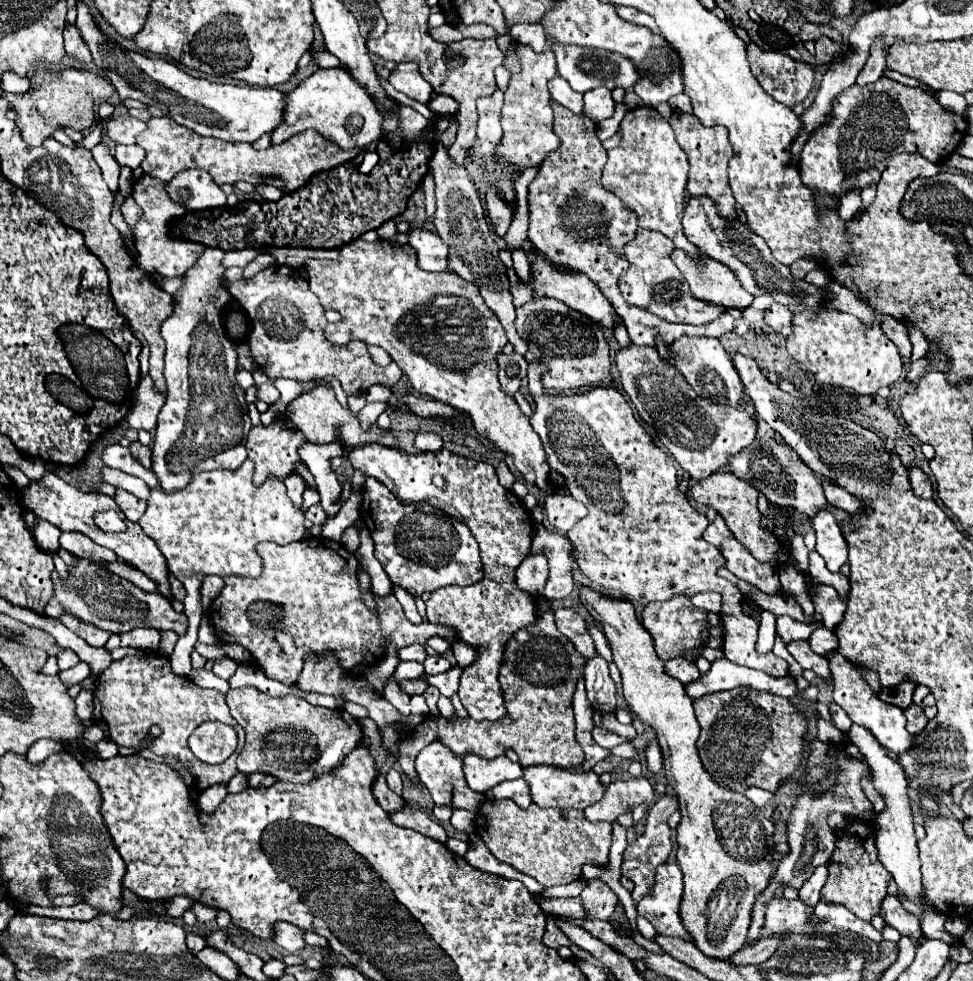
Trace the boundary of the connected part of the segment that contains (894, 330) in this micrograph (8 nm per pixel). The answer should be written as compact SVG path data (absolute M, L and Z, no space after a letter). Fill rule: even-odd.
M885 315L885 319L883 319L883 331L885 331L885 335L889 337L889 339L893 339L893 343L901 349L901 355L903 355L903 361L905 361L905 367L909 367L909 363L911 363L911 341L909 341L909 335L907 335L907 331L903 329L903 325L901 323L897 323L895 319L887 319L887 315Z

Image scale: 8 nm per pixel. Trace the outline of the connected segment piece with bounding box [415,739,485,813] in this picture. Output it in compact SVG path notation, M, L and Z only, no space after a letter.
M437 739L431 741L427 747L423 747L423 751L417 755L415 771L417 771L419 781L429 789L429 793L433 795L433 801L437 805L447 805L451 809L467 809L467 811L475 813L477 807L485 801L485 797L481 793L471 791L469 785L465 783L465 777L461 771L461 757L457 757L447 745L443 745Z

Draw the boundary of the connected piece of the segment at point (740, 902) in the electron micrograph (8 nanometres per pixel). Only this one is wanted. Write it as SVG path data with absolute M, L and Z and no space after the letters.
M579 587L579 603L589 611L589 615L601 625L607 643L613 653L613 661L619 667L621 683L623 683L623 695L629 705L629 709L645 723L651 725L657 733L657 741L663 751L663 767L669 785L673 787L679 811L681 811L681 823L677 827L677 865L683 871L683 899L679 907L681 923L687 929L693 945L701 949L703 955L713 959L729 959L733 953L737 953L745 941L747 941L747 929L751 923L751 911L757 895L765 891L773 877L773 865L775 865L775 825L761 813L759 807L755 807L745 795L727 791L719 787L709 773L703 769L699 753L697 753L697 737L699 737L699 723L693 715L691 699L687 697L683 683L665 675L663 661L657 659L653 639L645 631L645 627L635 617L635 607L627 599L615 599L605 597L589 587Z

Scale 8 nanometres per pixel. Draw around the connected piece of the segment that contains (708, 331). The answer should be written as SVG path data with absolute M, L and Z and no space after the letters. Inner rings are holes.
M551 101L551 107L555 115L553 131L559 137L561 147L543 159L543 167L529 185L529 241L533 247L555 267L565 271L579 271L595 281L617 315L623 319L635 345L655 347L655 333L659 333L665 341L675 341L683 333L718 338L733 331L735 325L729 313L723 313L705 325L677 325L657 319L657 315L641 307L633 307L621 299L617 281L629 267L623 255L623 247L635 237L637 217L629 213L627 207L601 185L601 171L607 161L607 151L601 147L601 141L595 135L595 123L587 115L575 115L559 103ZM609 247L615 247L615 253Z

